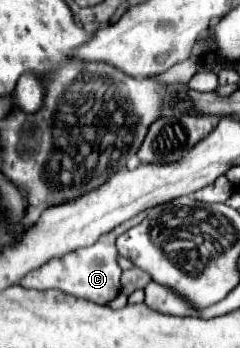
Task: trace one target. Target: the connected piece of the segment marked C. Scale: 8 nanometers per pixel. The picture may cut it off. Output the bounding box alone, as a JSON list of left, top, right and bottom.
[21,215,143,305]

